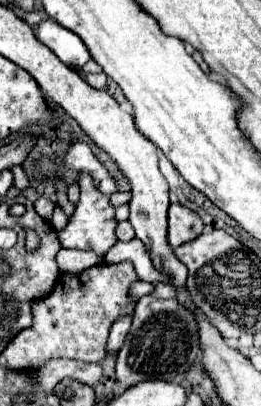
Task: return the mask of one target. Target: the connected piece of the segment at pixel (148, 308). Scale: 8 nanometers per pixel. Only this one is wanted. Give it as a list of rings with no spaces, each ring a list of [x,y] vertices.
[[[144,295],[136,303],[134,319],[130,333],[124,341],[124,347],[116,359],[116,379],[124,387],[132,387],[142,381],[172,381],[178,375],[186,373],[188,367],[200,355],[200,339],[196,315],[190,309],[184,309],[176,299],[156,299],[152,295]]]

